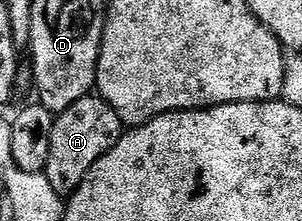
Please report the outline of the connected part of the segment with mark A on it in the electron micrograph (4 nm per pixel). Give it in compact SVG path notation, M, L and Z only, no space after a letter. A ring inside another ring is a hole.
M91 95L80 99L76 103L72 103L72 107L68 107L68 111L57 114L52 127L52 148L48 151L45 172L48 183L52 183L52 191L59 193L63 199L69 198L70 194L78 190L80 183L84 183L88 171L92 171L94 164L104 155L108 155L108 151L112 151L112 147L116 147L123 132L124 126L120 115L116 115L116 111L112 111L110 104L101 95Z

